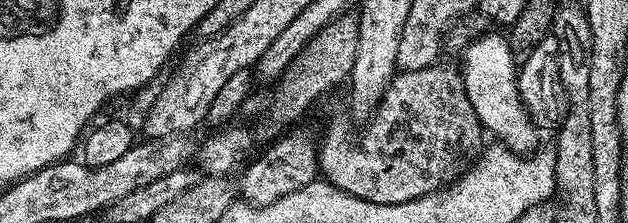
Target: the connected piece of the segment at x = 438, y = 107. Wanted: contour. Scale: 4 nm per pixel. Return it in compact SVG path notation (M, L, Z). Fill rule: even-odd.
M433 64L428 69L396 72L379 106L362 126L360 137L351 138L350 120L329 122L323 142L317 145L322 180L349 196L379 204L409 203L438 194L444 186L454 182L460 172L463 149L477 148L485 138L485 130L469 103L469 95L465 95L462 76L456 70L454 73L451 69L439 68L438 64Z

